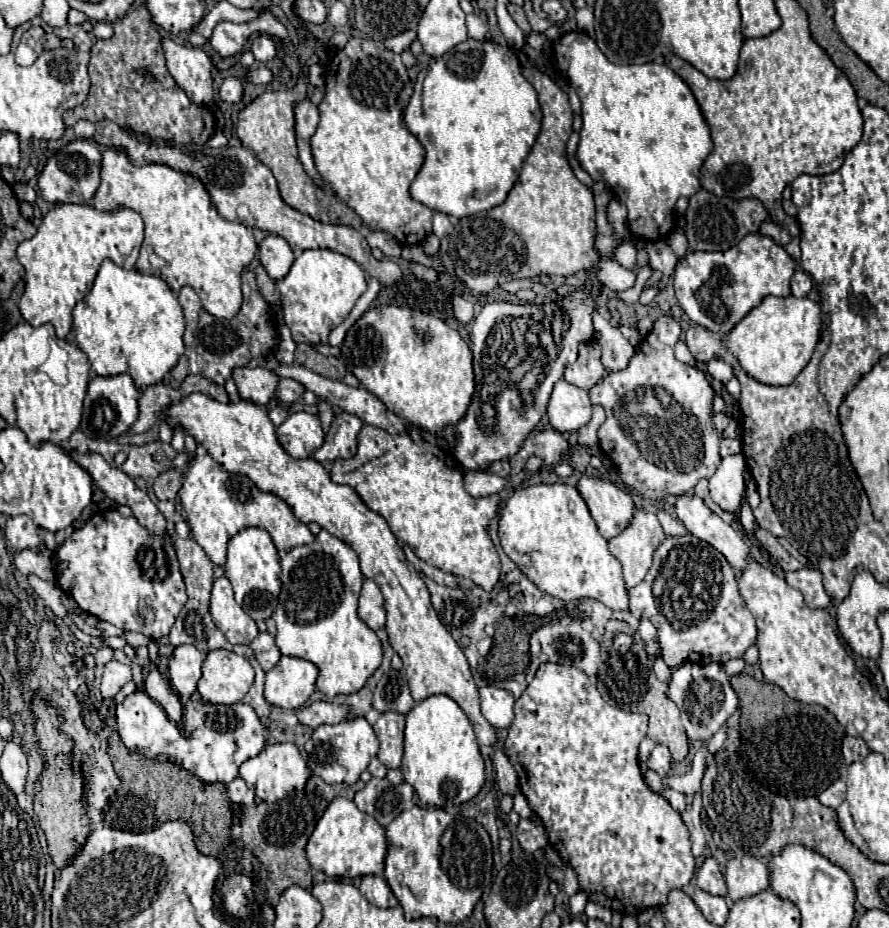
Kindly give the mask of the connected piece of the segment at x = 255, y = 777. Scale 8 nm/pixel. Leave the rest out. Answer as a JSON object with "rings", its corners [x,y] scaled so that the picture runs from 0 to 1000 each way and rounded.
{"rings":[[[318,800],[318,802],[300,804],[300,806],[296,806],[294,813],[276,819],[269,828],[269,838],[273,838],[278,843],[278,847],[285,849],[289,860],[294,860],[298,864],[309,864],[309,862],[316,862],[323,853],[339,849],[348,838],[348,830],[334,808],[334,804],[327,800]]]}

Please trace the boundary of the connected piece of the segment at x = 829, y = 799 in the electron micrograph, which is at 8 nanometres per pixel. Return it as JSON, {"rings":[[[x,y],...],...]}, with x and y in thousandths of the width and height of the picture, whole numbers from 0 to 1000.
{"rings":[[[946,838],[944,841],[939,841],[930,851],[926,851],[924,853],[924,858],[921,858],[921,864],[926,866],[926,869],[930,869],[930,871],[942,871],[948,862],[951,862],[951,842]]]}

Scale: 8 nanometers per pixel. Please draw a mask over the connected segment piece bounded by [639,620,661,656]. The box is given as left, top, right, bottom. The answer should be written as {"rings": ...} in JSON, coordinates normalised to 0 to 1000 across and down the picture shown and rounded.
{"rings":[[[721,668],[721,672],[719,672],[719,683],[721,683],[721,688],[723,688],[723,692],[726,692],[726,698],[730,700],[728,705],[732,705],[732,707],[744,707],[741,703],[737,703],[739,700],[739,679],[737,679],[737,675],[732,672],[732,670],[728,670],[728,668]]]}

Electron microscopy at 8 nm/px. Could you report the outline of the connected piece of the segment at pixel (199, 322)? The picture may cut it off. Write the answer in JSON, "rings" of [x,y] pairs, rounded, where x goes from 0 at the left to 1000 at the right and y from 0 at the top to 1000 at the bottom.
{"rings":[[[276,289],[271,293],[271,313],[273,319],[280,319],[280,323],[273,323],[273,330],[269,338],[260,345],[242,343],[233,336],[228,336],[226,321],[219,317],[217,310],[208,308],[201,315],[201,328],[206,332],[208,341],[208,381],[204,384],[201,392],[192,399],[192,416],[201,418],[208,405],[213,403],[226,403],[242,414],[253,414],[253,409],[260,405],[262,397],[278,394],[282,388],[291,384],[303,384],[309,377],[309,351],[303,341],[303,328],[296,323],[296,319],[289,313],[287,306],[287,293]]]}

